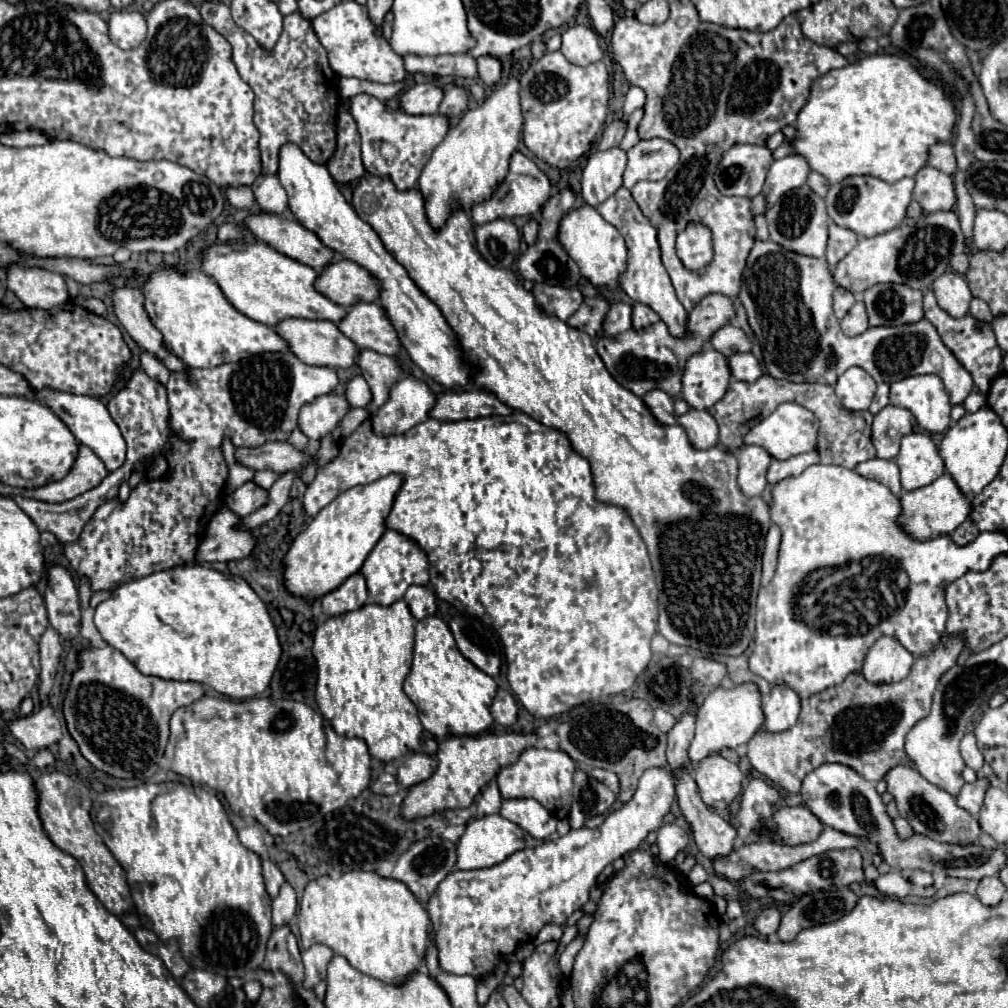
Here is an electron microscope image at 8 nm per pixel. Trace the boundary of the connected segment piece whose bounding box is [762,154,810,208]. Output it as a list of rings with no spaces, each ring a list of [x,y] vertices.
[[[790,154],[782,160],[776,160],[770,166],[766,184],[762,186],[762,194],[766,198],[766,208],[770,208],[770,204],[774,204],[774,200],[784,196],[788,190],[794,190],[794,188],[800,188],[802,184],[806,184],[808,174],[810,174],[808,162],[798,154]]]

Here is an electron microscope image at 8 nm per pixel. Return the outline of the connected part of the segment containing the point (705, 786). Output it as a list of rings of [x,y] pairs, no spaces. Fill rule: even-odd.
[[[720,754],[702,760],[694,770],[694,780],[702,802],[714,810],[724,810],[742,790],[742,772],[738,764]]]

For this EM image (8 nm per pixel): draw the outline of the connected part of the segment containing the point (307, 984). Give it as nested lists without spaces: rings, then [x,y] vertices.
[[[314,944],[308,950],[302,950],[302,962],[304,962],[304,988],[314,988],[318,982],[326,978],[328,962],[332,960],[332,950],[324,944]]]

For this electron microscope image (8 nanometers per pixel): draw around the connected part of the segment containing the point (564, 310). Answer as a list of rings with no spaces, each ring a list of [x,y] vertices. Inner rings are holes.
[[[536,284],[532,290],[536,302],[548,312],[558,316],[560,320],[568,320],[582,304],[582,294],[576,288],[562,288],[562,286],[548,286]]]

